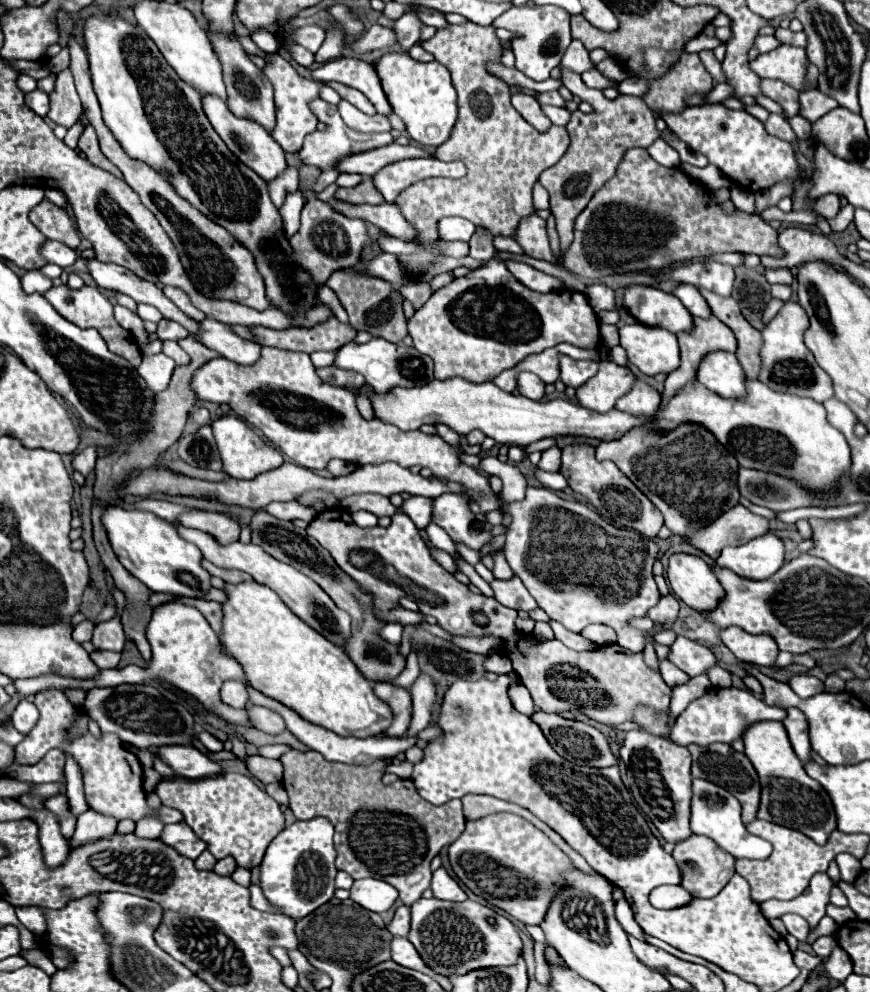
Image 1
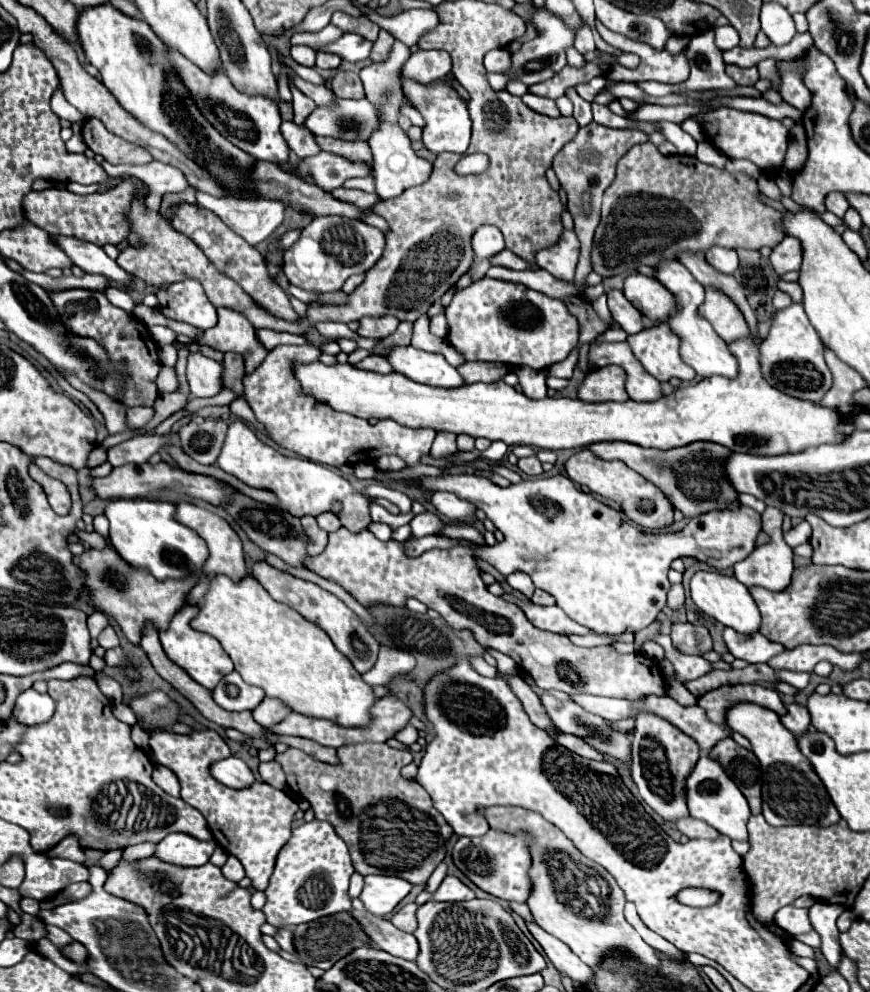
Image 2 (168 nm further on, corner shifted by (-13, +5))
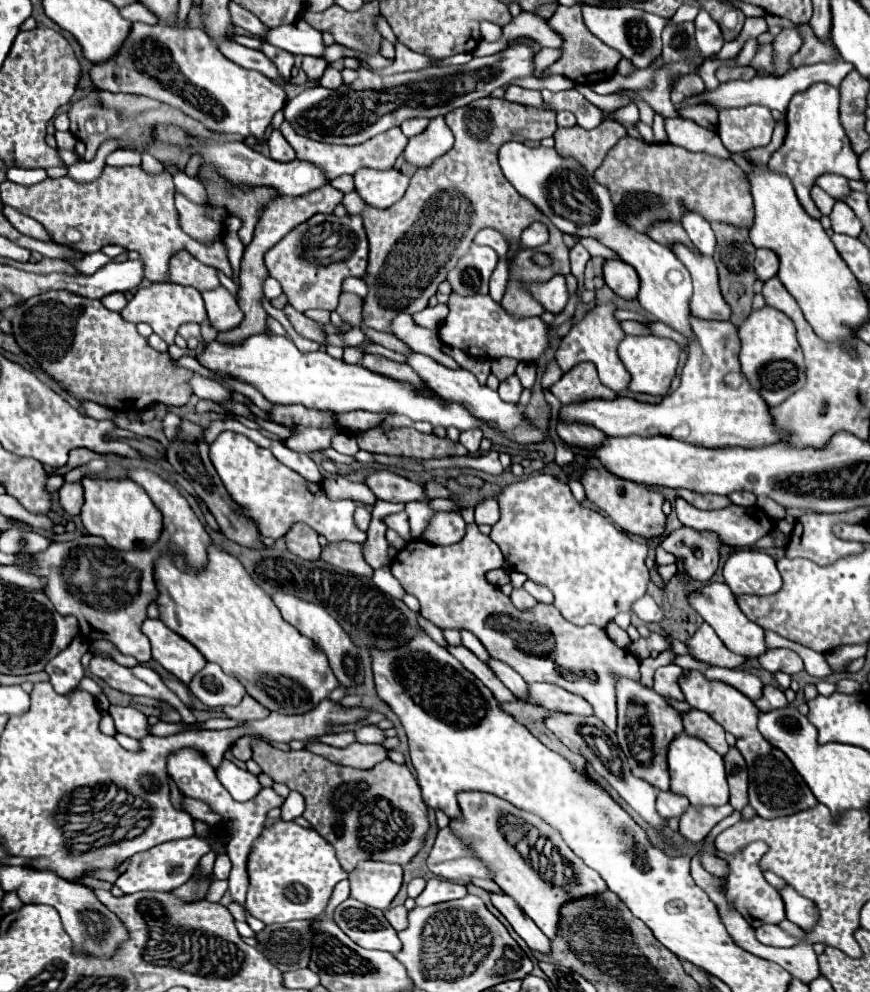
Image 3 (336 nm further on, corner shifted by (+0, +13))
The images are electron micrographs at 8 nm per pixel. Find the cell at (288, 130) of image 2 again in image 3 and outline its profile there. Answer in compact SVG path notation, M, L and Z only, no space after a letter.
M274 129L268 137L268 147L270 147L270 157L276 161L292 161L296 157L296 151L290 147L290 143L284 139L280 129Z

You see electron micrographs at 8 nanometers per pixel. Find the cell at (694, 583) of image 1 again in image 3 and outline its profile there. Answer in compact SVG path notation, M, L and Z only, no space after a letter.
M708 581L702 589L688 593L688 603L692 609L698 611L698 615L702 615L702 619L718 633L718 637L724 641L724 645L728 649L732 649L734 653L740 653L744 657L758 657L760 653L766 651L764 629L760 625L752 623L748 617L744 617L744 613L740 611L740 607L736 603L736 595L730 591L730 587L726 583Z

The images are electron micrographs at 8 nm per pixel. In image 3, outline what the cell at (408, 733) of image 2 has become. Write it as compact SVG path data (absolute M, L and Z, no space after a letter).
M364 725L364 727L356 729L358 743L382 743L384 739L386 739L384 729L380 729L378 725Z

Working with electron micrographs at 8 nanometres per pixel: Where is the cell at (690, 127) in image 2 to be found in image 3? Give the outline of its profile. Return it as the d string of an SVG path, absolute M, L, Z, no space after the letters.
M666 119L666 133L672 145L684 147L688 151L704 151L714 157L730 159L730 151L726 151L726 147L720 145L720 137L716 135L716 131L704 129L690 119Z

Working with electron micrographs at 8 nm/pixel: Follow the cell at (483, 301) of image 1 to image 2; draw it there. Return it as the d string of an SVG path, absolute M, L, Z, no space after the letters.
M483 277L455 293L445 315L449 321L447 339L467 361L525 365L541 371L563 361L579 341L577 319L569 315L559 299L491 277Z

